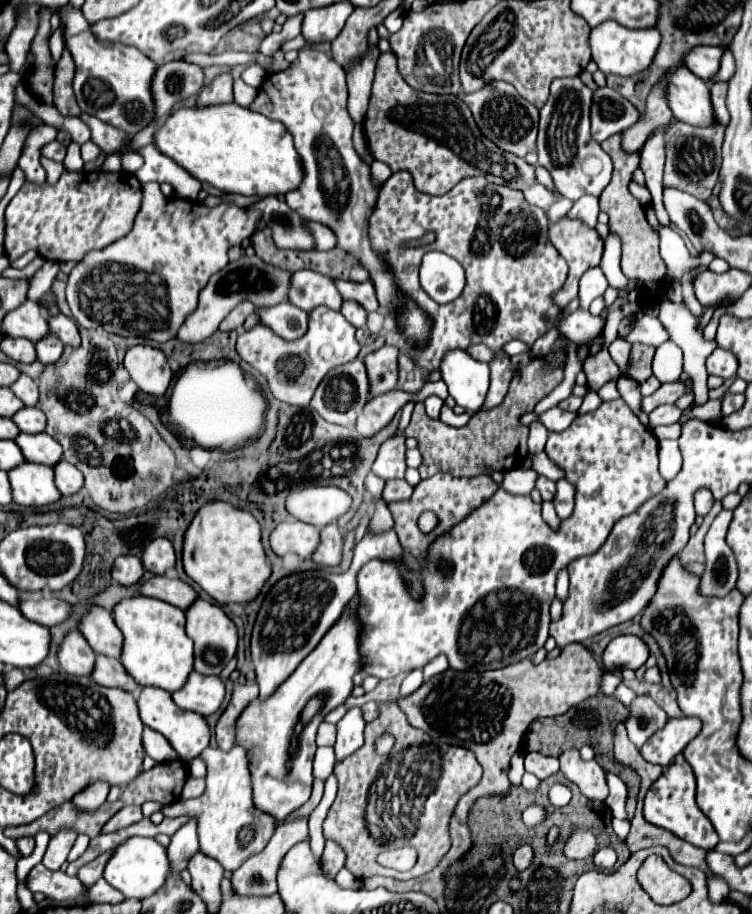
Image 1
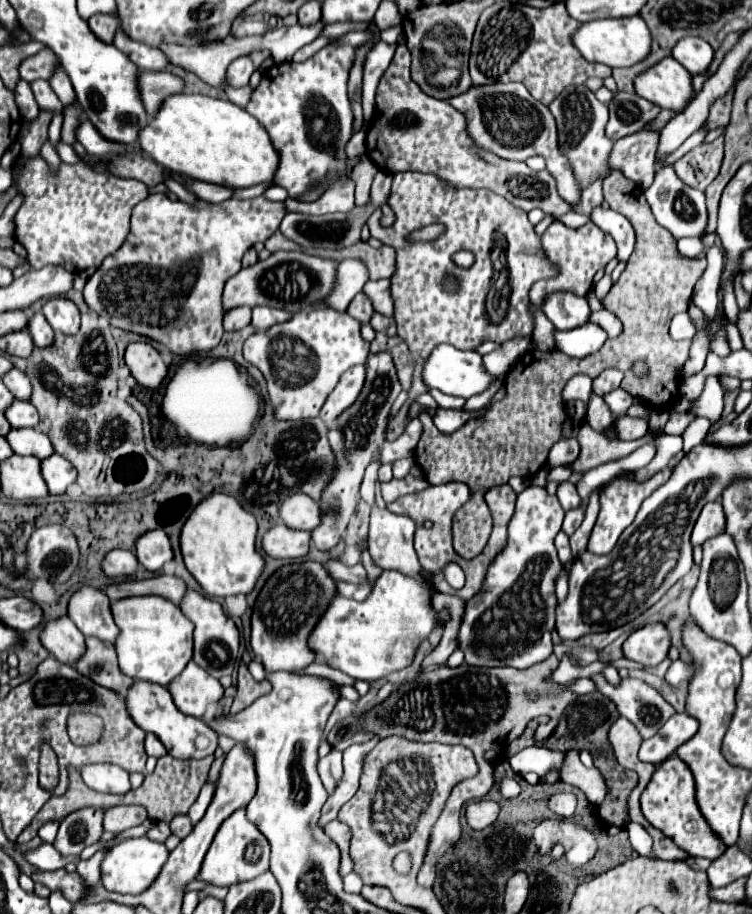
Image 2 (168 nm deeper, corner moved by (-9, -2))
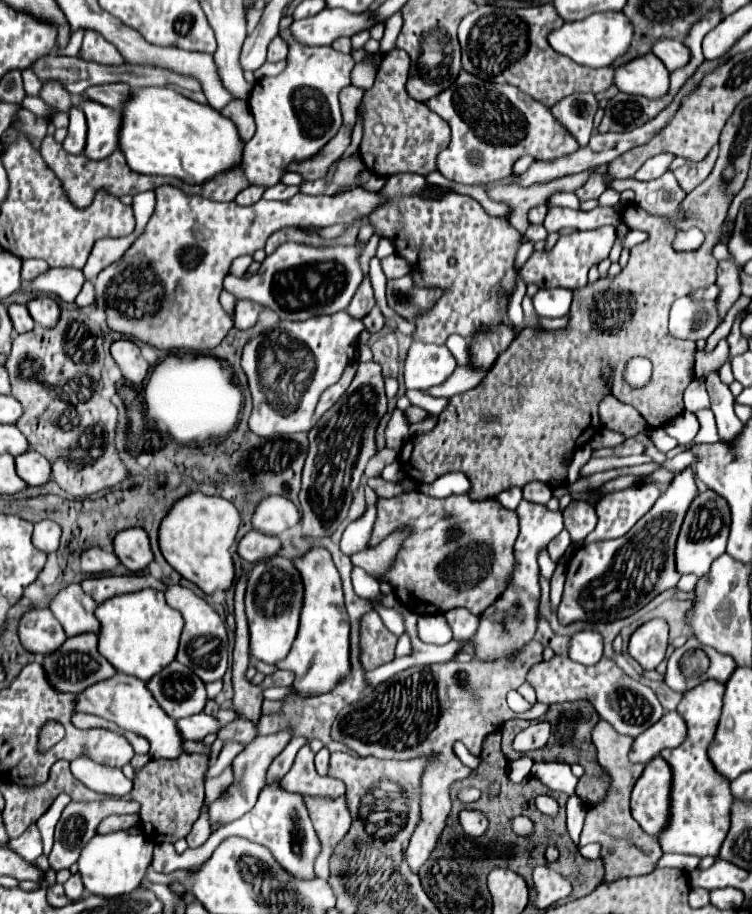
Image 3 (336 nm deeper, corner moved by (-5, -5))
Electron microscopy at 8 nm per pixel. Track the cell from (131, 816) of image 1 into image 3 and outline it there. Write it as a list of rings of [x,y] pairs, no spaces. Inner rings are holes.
[[[106,816],[100,826],[98,832],[106,834],[106,832],[116,832],[116,830],[128,830],[130,826],[134,826],[138,822],[136,816]]]

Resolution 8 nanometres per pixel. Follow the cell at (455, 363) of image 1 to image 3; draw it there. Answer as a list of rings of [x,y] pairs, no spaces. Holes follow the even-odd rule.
[[[412,342],[404,360],[404,384],[408,390],[426,390],[442,384],[456,368],[446,346]]]

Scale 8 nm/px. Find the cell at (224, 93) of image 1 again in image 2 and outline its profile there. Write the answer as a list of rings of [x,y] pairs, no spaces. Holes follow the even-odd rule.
[[[238,57],[236,61],[230,63],[228,71],[226,71],[226,85],[228,87],[244,87],[248,85],[248,79],[254,71],[254,65],[248,57]]]

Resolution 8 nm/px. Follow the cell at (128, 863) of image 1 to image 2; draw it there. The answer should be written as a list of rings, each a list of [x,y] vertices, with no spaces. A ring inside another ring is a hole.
[[[136,837],[136,839],[120,841],[118,845],[108,849],[106,859],[102,861],[100,881],[108,891],[124,893],[124,895],[140,895],[156,881],[164,863],[168,861],[168,855],[170,855],[170,851],[166,849],[164,843],[150,841],[148,837]]]

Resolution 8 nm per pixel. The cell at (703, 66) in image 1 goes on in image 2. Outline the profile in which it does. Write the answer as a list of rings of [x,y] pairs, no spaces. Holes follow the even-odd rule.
[[[682,39],[682,43],[676,43],[672,57],[692,75],[704,75],[714,61],[714,49],[704,39]]]

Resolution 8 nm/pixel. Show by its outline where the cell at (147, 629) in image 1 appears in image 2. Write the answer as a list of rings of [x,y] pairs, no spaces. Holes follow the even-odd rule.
[[[146,595],[146,597],[126,597],[112,603],[112,615],[120,627],[120,639],[116,641],[118,663],[122,673],[132,679],[152,681],[168,687],[192,661],[194,637],[192,623],[182,615],[180,607],[168,599]]]

